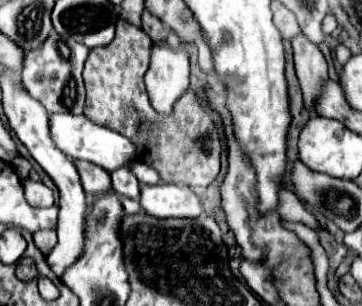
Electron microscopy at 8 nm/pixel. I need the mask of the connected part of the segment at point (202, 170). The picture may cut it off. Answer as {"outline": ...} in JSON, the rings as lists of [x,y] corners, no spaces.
{"outline":[[[119,17],[115,39],[105,47],[91,49],[85,61],[85,117],[131,139],[131,143],[135,143],[137,159],[153,167],[165,183],[209,187],[221,169],[219,131],[193,89],[187,89],[179,97],[171,115],[159,115],[151,107],[143,83],[143,75],[149,65],[149,51],[149,35],[141,27]]]}

